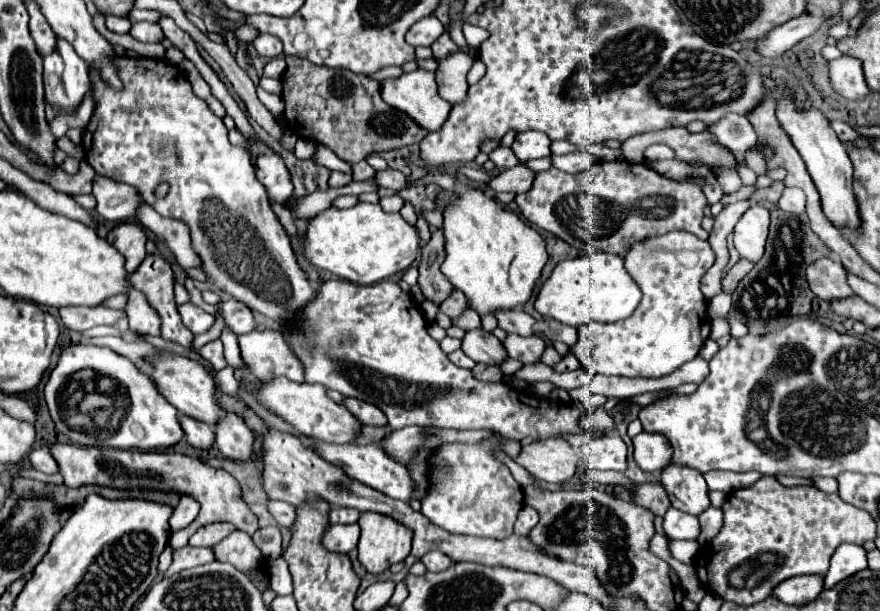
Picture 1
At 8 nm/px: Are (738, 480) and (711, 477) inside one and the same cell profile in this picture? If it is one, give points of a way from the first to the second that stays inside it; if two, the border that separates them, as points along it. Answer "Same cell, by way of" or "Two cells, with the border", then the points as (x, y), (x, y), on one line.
Same cell, by way of (724, 479)

